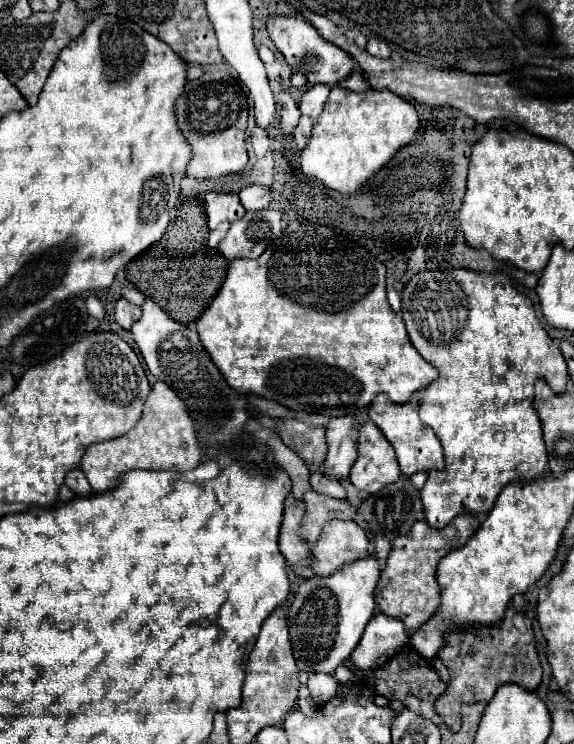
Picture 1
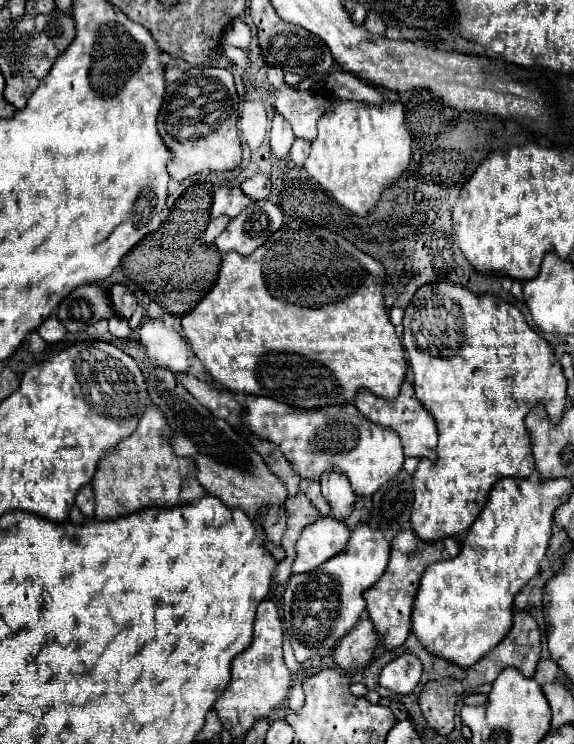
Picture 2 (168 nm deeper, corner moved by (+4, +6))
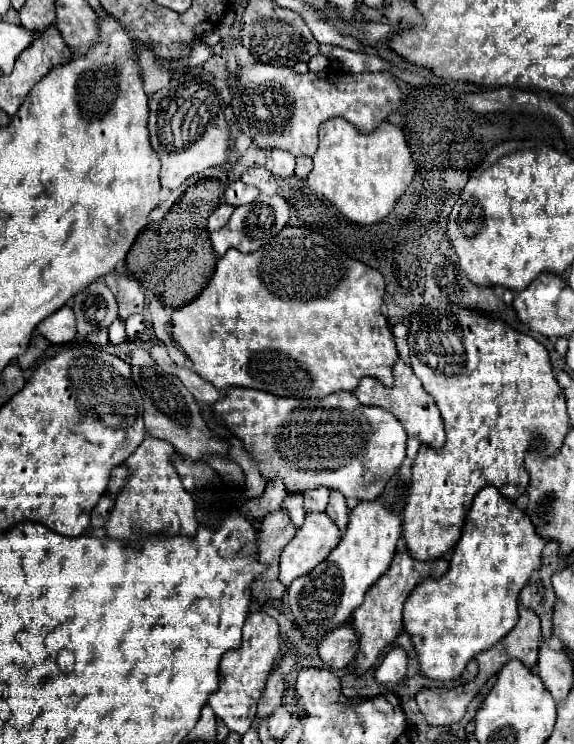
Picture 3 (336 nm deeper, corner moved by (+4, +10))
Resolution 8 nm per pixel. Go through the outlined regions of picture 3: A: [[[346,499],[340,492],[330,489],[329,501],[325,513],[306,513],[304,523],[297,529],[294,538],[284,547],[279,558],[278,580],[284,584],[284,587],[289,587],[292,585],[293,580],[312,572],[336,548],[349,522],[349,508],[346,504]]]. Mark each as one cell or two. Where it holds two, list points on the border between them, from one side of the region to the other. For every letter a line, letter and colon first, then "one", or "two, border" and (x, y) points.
A: two, border (325, 512), (334, 523), (342, 533)

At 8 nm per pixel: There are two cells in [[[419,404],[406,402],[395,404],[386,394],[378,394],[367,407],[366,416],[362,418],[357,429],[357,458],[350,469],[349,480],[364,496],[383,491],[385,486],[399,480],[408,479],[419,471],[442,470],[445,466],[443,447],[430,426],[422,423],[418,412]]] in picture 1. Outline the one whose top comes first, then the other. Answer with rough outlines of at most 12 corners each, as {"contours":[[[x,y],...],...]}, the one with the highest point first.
{"contours":[[[375,396],[367,418],[392,445],[404,479],[442,470],[442,443],[416,402]],[[369,418],[349,480],[364,496],[402,480],[392,445]]]}

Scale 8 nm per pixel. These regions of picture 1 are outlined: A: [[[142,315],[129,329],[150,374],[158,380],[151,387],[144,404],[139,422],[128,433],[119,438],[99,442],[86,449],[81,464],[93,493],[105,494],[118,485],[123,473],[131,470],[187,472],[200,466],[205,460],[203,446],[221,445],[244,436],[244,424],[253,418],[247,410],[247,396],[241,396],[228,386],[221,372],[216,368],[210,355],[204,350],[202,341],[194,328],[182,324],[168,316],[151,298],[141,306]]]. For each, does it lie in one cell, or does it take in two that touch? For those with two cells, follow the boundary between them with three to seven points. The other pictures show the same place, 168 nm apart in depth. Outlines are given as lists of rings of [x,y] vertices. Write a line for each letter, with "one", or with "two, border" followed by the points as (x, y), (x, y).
A: two, border (158, 381), (163, 381), (184, 402), (192, 420), (196, 439), (202, 446)

